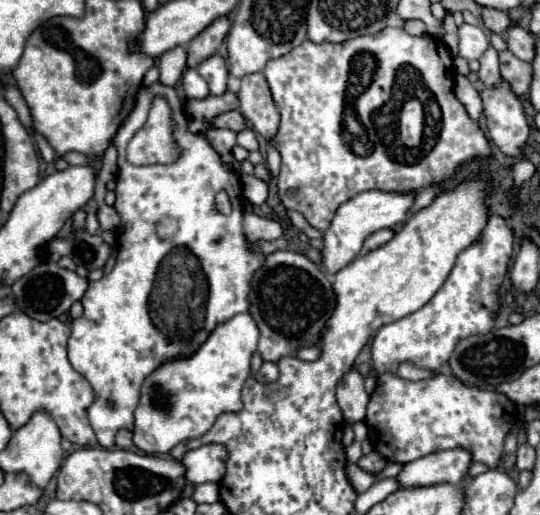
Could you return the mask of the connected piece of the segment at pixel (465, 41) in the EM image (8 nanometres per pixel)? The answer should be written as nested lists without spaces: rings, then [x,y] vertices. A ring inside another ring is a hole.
[[[462,24],[458,26],[458,46],[460,46],[460,56],[466,60],[478,60],[484,50],[488,48],[488,38],[478,26],[472,24]]]

